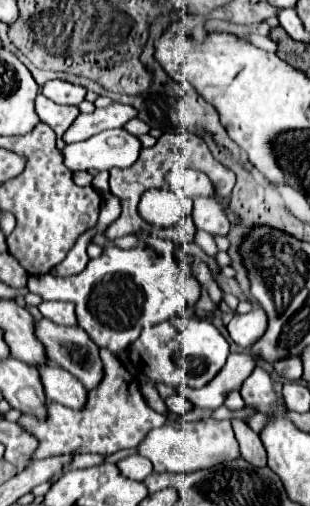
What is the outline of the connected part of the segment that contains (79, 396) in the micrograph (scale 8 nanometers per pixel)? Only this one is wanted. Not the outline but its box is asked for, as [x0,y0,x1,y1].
[39,364,87,408]

